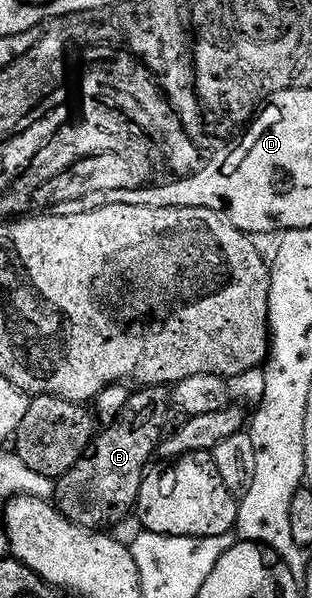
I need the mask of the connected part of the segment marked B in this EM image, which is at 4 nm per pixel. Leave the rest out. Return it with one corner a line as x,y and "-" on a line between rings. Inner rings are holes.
151,385
136,391
130,392
119,419
104,426
94,436
89,452
56,482
55,504
71,523
101,531
134,512
141,484
151,465
149,460
158,452
166,432
165,420
171,414
171,393
166,386

